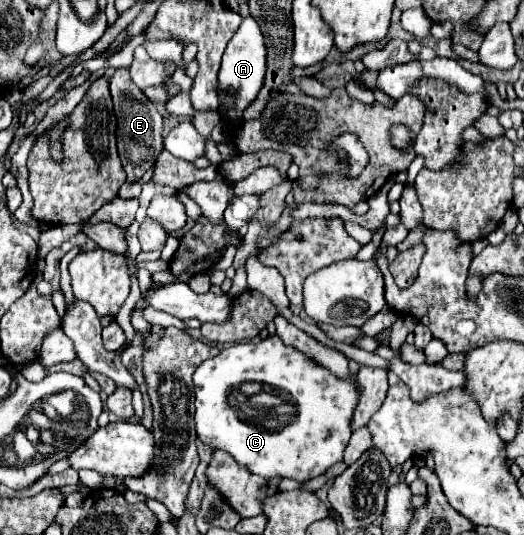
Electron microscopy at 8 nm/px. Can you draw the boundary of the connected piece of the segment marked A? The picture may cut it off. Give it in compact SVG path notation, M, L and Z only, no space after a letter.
M246 17L242 21L242 25L238 27L236 35L230 39L226 53L222 57L222 67L218 73L218 91L230 91L238 97L236 103L230 107L228 117L230 119L240 119L242 115L242 107L246 107L246 103L252 103L254 97L258 95L262 83L264 83L264 73L266 73L266 47L264 47L264 37L262 31L256 23L254 17Z

